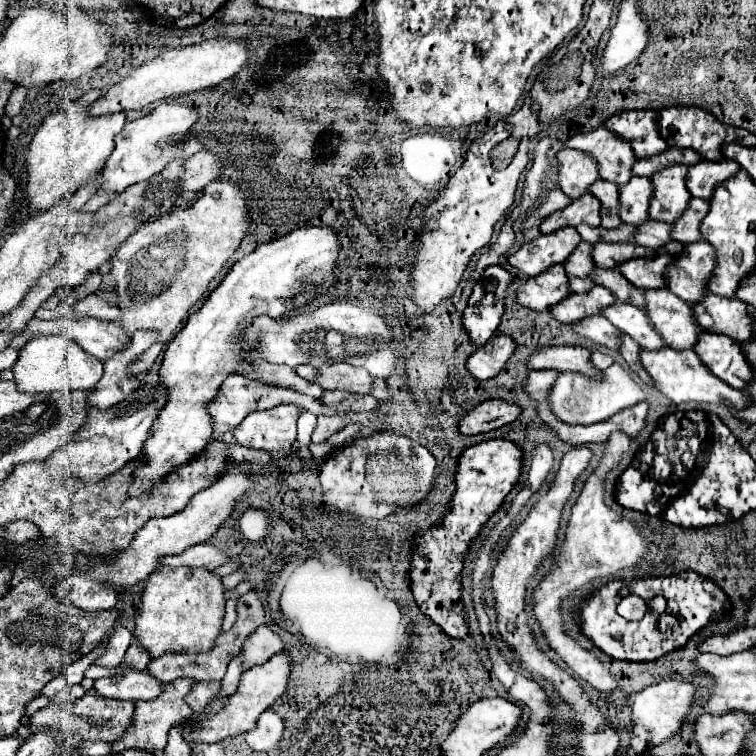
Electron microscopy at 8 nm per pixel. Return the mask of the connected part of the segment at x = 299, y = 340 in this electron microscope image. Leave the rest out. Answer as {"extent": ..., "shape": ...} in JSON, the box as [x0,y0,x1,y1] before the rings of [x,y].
{"extent":[239,302,397,378],"shape":[[[341,302],[327,304],[313,312],[295,314],[281,322],[271,320],[269,316],[257,316],[243,332],[239,342],[243,342],[247,350],[257,350],[263,354],[265,362],[285,364],[291,368],[297,368],[299,364],[321,368],[323,364],[329,366],[337,362],[349,362],[351,366],[365,368],[377,378],[387,378],[397,366],[397,356],[391,346],[393,332],[385,318],[373,308],[359,308]]]}

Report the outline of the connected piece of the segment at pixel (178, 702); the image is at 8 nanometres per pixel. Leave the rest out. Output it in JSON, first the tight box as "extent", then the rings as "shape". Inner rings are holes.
{"extent":[113,680,197,752],"shape":[[[173,680],[169,684],[163,686],[163,692],[149,702],[135,702],[135,718],[131,728],[113,744],[113,752],[121,752],[127,748],[139,748],[139,750],[163,750],[167,744],[167,732],[181,724],[189,714],[193,714],[193,710],[189,708],[189,704],[185,702],[185,696],[193,690],[193,684],[197,680]]]}

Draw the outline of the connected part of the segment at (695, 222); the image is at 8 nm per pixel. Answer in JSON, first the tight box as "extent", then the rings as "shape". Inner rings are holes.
{"extent":[671,198,709,244],"shape":[[[691,198],[685,214],[673,224],[671,238],[681,244],[693,244],[693,240],[703,240],[701,236],[701,220],[709,210],[709,202],[701,198]]]}

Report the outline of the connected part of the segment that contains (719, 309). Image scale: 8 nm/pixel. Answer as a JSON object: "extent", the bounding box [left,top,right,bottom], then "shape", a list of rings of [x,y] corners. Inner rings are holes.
{"extent":[693,294,755,344],"shape":[[[707,294],[701,304],[693,304],[697,324],[707,332],[725,334],[741,344],[755,338],[755,320],[749,314],[747,304],[733,298],[721,298]]]}

